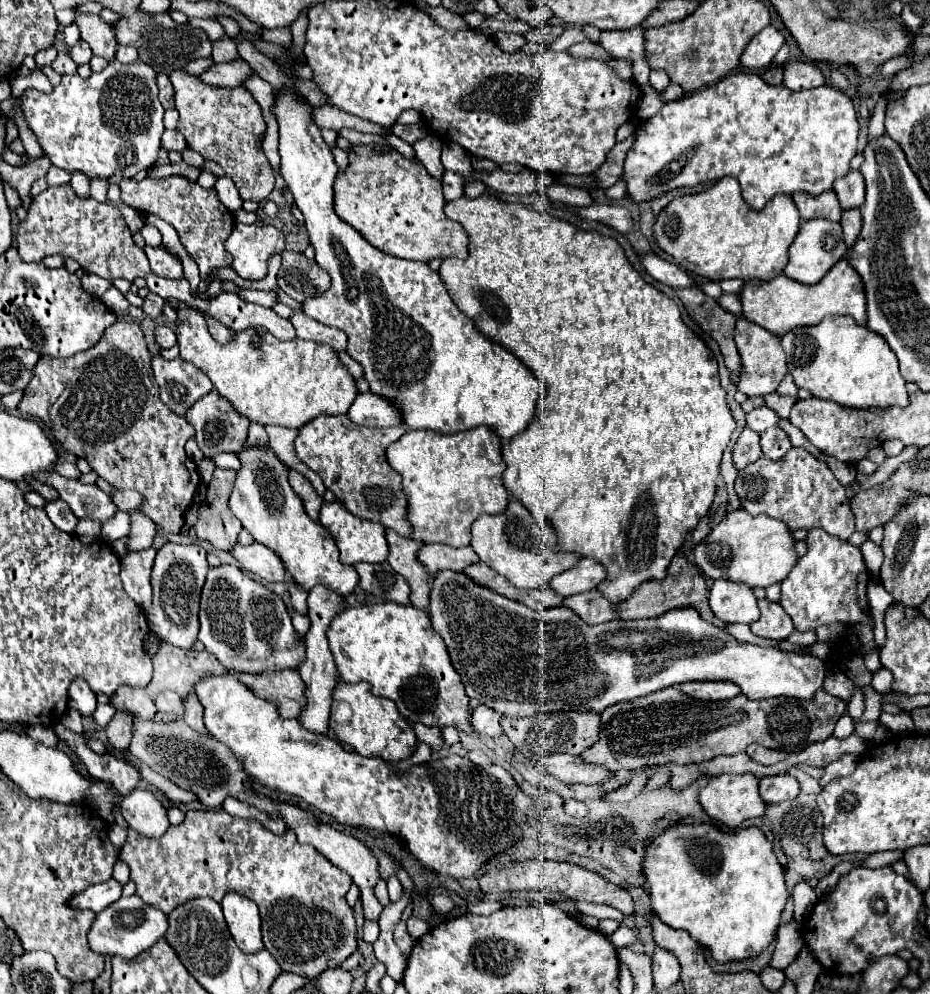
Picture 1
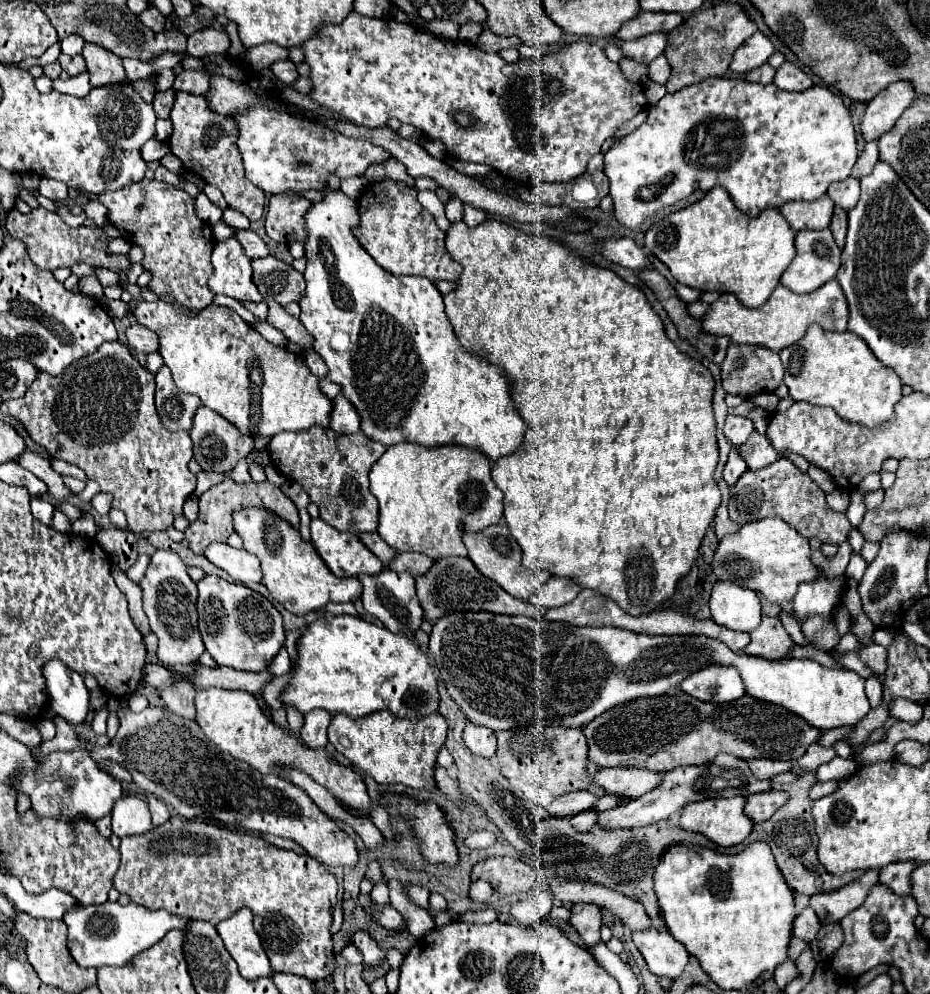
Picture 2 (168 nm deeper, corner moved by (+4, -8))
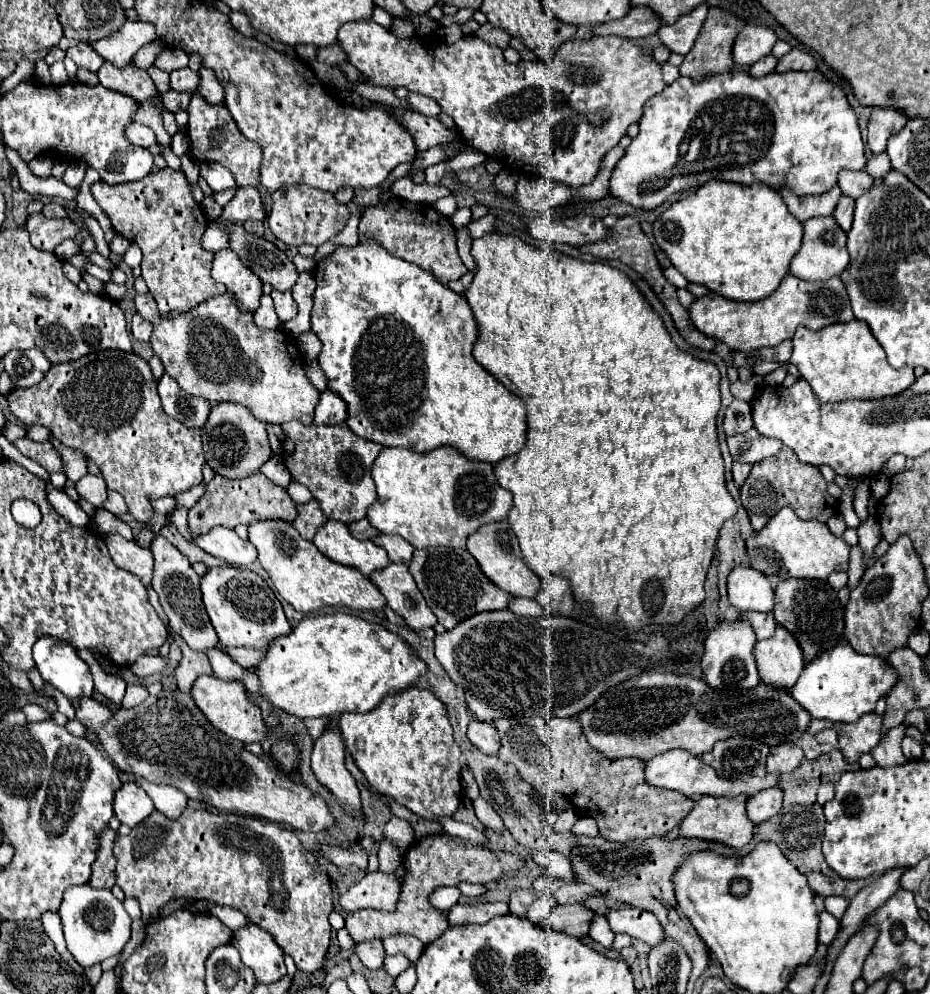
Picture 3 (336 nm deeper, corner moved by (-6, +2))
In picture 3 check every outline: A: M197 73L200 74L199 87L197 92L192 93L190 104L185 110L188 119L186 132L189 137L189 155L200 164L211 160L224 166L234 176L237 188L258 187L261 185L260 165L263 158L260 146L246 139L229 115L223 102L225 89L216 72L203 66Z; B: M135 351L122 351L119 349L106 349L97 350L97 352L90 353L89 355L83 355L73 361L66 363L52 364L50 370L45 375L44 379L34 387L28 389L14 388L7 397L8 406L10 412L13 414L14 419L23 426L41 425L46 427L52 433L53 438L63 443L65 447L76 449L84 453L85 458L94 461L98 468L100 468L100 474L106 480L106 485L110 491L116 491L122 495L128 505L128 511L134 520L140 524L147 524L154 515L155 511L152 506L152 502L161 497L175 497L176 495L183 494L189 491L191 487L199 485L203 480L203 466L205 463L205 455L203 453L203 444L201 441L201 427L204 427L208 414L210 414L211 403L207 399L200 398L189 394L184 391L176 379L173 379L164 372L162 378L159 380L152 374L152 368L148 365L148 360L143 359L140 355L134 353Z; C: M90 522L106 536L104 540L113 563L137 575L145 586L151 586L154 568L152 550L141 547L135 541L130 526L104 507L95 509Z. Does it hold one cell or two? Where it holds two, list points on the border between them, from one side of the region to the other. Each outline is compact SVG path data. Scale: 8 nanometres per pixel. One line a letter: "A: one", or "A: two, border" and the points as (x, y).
A: two, border (196, 92), (199, 92), (211, 103), (223, 102)
B: two, border (158, 380), (156, 390), (162, 409), (184, 425), (200, 428)
C: two, border (106, 536), (109, 533), (115, 532), (127, 539), (134, 540)

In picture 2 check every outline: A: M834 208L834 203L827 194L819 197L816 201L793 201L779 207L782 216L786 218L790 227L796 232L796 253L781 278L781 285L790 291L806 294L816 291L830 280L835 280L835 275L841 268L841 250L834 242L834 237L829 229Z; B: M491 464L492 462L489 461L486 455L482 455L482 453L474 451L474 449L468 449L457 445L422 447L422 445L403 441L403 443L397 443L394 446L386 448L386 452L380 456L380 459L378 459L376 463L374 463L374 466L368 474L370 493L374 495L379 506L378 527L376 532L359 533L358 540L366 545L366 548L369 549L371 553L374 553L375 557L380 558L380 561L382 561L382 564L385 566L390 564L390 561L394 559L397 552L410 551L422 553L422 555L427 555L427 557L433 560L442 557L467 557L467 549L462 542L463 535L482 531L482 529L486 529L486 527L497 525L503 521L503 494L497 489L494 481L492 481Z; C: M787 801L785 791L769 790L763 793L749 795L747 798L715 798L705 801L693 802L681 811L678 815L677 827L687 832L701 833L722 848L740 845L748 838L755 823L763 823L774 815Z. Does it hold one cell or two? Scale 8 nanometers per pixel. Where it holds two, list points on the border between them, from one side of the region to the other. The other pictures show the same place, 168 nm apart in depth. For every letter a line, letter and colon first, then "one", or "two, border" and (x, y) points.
A: two, border (828, 228), (806, 228), (796, 232)
B: two, border (374, 532), (385, 542), (396, 552)
C: two, border (746, 798), (743, 812), (754, 823)

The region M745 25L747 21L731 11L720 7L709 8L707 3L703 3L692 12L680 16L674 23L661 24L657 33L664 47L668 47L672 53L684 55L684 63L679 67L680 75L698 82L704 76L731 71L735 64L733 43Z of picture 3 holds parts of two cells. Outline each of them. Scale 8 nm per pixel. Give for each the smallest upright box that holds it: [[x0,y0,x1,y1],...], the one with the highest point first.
[[657,3,708,56],[679,7,747,82]]

